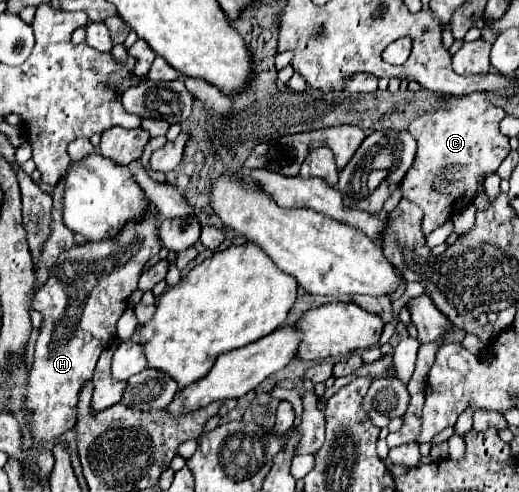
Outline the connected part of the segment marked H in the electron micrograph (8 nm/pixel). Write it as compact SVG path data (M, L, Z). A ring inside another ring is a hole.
M151 214L147 220L127 224L115 238L85 242L69 248L57 258L57 262L49 270L47 282L37 288L31 306L41 312L43 322L39 328L33 366L27 378L27 394L23 402L25 410L23 418L37 444L49 442L75 426L75 412L77 412L75 406L79 388L83 386L85 380L91 380L91 372L95 370L101 352L115 338L115 324L121 318L123 310L127 308L125 302L129 294L137 290L137 278L143 266L147 264L149 258L159 254L161 248L163 246L159 242L159 220L155 220L155 216Z

